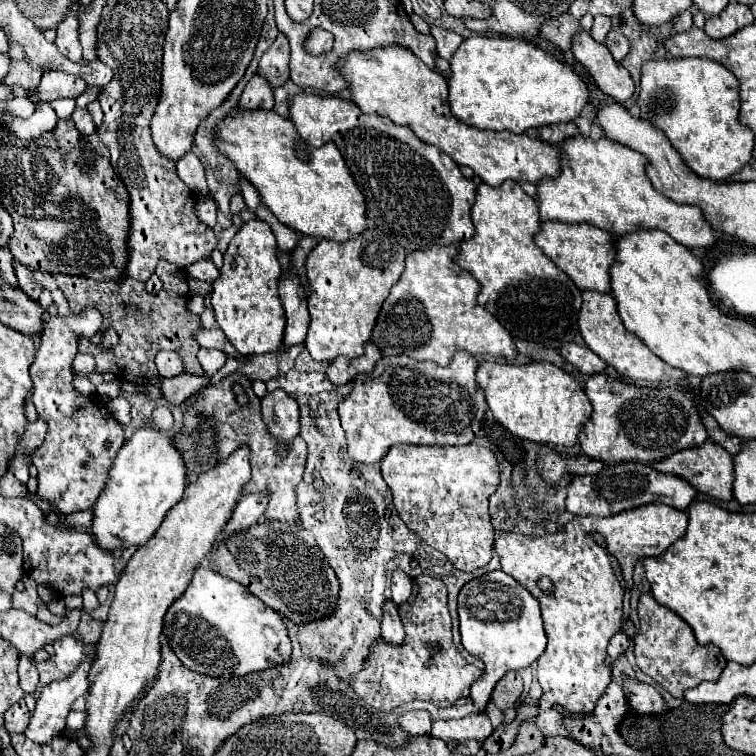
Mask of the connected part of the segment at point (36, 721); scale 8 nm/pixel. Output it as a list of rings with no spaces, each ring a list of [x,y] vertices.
[[[90,655],[70,679],[52,681],[42,689],[36,701],[36,711],[30,719],[28,729],[24,731],[28,739],[34,743],[50,743],[54,735],[58,737],[64,731],[66,715],[70,713],[74,699],[86,695],[86,667],[90,667]]]

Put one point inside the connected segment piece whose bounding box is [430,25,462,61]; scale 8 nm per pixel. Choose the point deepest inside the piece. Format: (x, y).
(447, 42)

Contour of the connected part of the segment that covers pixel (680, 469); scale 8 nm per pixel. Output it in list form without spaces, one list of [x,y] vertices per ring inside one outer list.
[[[710,439],[702,447],[684,449],[684,451],[678,451],[678,453],[666,457],[666,459],[654,461],[652,467],[662,471],[662,473],[672,473],[672,475],[678,475],[678,477],[690,481],[700,493],[706,493],[710,497],[718,497],[722,501],[730,501],[732,499],[732,483],[734,483],[732,455],[726,453],[718,443],[714,443]]]

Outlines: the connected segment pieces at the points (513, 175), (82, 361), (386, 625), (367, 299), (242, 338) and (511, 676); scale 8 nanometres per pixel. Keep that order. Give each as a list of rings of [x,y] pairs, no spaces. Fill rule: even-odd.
[[[386,45],[386,47],[376,47],[370,51],[350,51],[344,59],[340,59],[336,63],[336,71],[346,79],[352,103],[356,103],[362,113],[384,115],[384,117],[390,117],[390,121],[394,125],[410,127],[424,143],[442,149],[458,165],[470,167],[488,185],[496,187],[496,185],[502,185],[502,181],[506,181],[506,179],[528,181],[528,183],[536,185],[544,175],[550,175],[550,177],[558,175],[558,149],[554,145],[542,143],[528,135],[474,129],[474,127],[454,119],[450,115],[450,107],[446,103],[446,79],[440,73],[430,71],[430,67],[426,67],[426,63],[422,63],[408,47]]]
[[[78,353],[74,359],[74,371],[80,375],[90,375],[96,371],[96,361],[90,355],[82,355]]]
[[[392,599],[384,601],[380,629],[382,629],[382,639],[386,639],[386,641],[390,641],[394,645],[402,643],[404,627],[402,627],[402,621],[400,621],[400,615],[398,615],[398,605]]]
[[[376,227],[344,243],[322,239],[310,251],[306,259],[310,327],[304,345],[316,361],[332,361],[338,355],[352,359],[362,355],[380,307],[404,271],[404,257],[404,247]]]
[[[252,219],[240,227],[232,237],[226,253],[220,277],[212,283],[212,309],[218,327],[224,331],[232,347],[242,357],[280,351],[284,339],[284,315],[278,299],[278,259],[276,237],[268,223]]]
[[[508,671],[496,683],[496,687],[492,691],[492,701],[496,703],[496,707],[500,707],[504,711],[518,701],[520,693],[522,693],[522,677],[518,675],[518,671]]]

